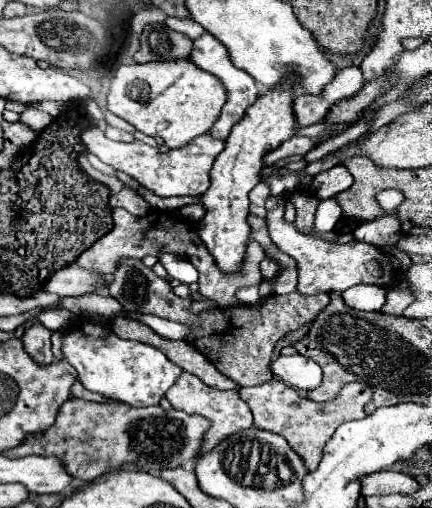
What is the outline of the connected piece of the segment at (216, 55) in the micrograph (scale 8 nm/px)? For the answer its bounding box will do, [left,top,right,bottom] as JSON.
[190,34,258,140]

